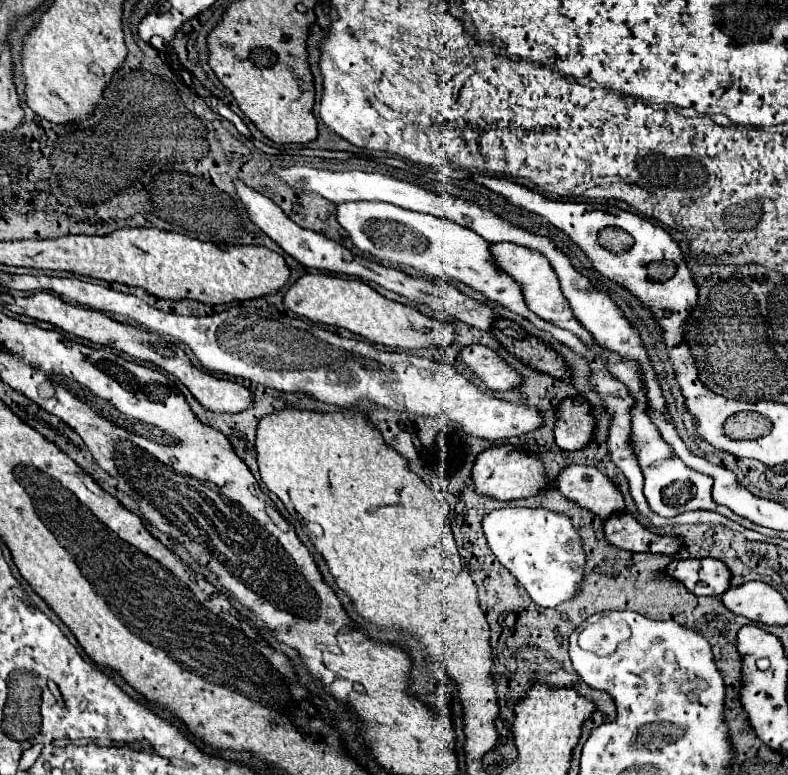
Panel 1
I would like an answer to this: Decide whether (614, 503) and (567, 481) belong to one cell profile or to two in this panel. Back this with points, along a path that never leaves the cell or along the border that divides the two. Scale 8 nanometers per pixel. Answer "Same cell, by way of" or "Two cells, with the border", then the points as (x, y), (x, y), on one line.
Same cell, by way of (576, 481)

